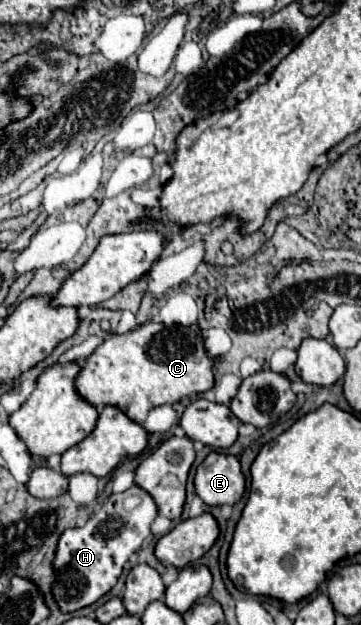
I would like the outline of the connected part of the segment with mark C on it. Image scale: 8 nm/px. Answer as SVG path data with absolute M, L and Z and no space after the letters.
M146 322L126 334L110 334L84 360L76 378L78 394L92 406L118 406L132 422L142 422L146 414L164 404L206 392L214 386L212 360L204 354L198 326L166 326Z

